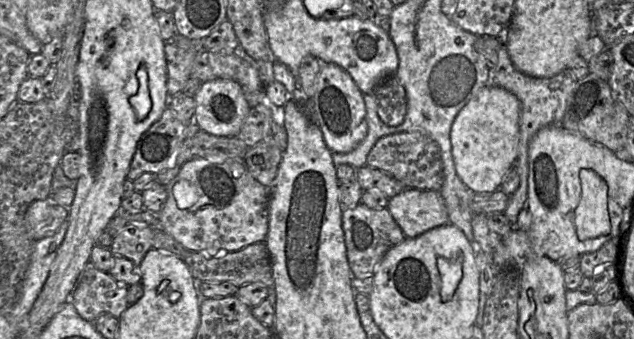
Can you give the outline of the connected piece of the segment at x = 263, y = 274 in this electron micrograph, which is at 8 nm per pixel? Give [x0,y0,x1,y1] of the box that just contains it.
[182,242,274,287]

